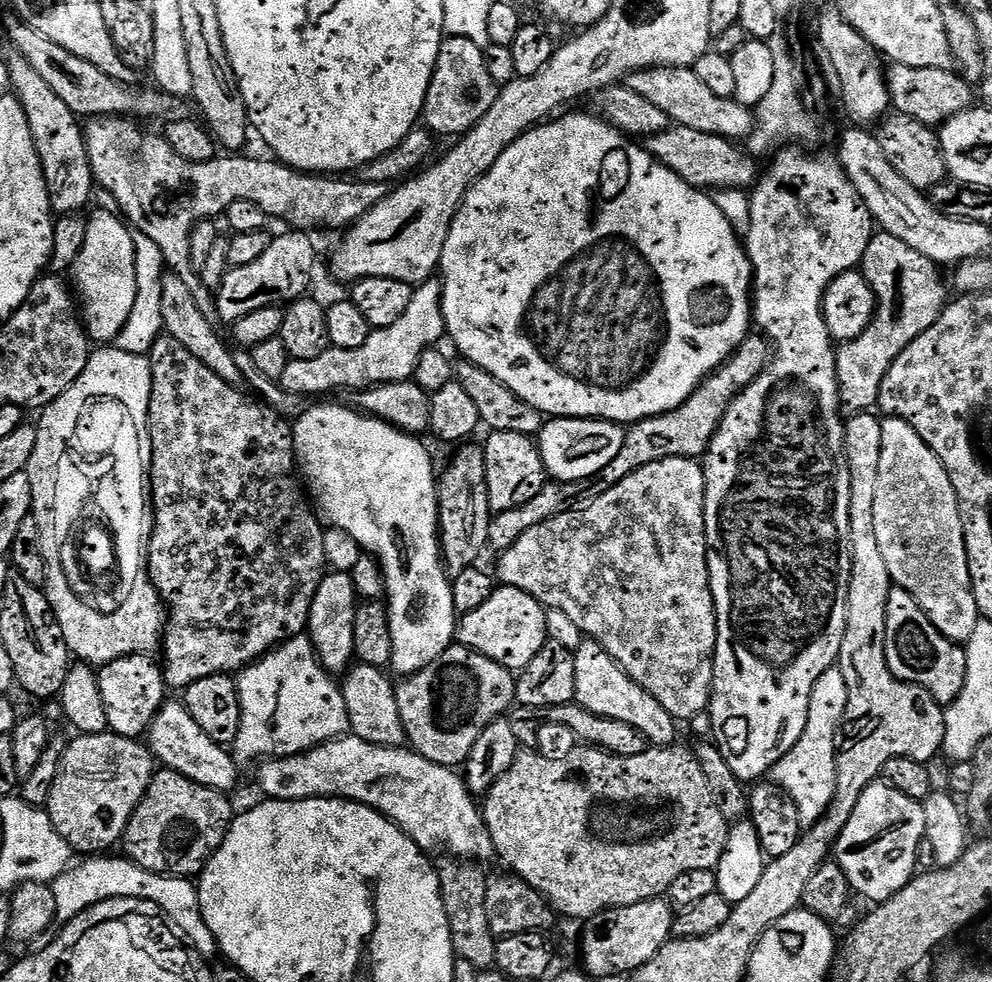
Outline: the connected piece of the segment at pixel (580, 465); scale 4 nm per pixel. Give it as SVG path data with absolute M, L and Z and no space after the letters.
M549 419L538 433L538 447L545 473L553 481L565 484L597 476L606 466L610 466L610 462L614 462L614 458L618 458L625 435L625 429L613 420Z

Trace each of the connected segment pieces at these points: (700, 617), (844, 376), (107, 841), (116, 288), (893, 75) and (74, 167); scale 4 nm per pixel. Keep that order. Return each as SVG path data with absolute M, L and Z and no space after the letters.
M675 456L658 462L650 462L639 468L634 474L622 478L610 490L603 492L594 503L587 508L574 512L563 512L561 516L550 518L522 534L514 546L510 546L505 552L499 553L501 585L517 588L526 594L530 594L544 605L545 609L553 608L562 610L567 614L574 626L589 640L597 640L606 651L613 656L626 670L626 674L646 694L658 698L662 706L672 719L677 722L692 720L700 711L707 709L712 694L712 660L716 656L716 607L712 597L710 586L710 574L708 573L708 539L706 538L706 518L704 517L704 499L706 498L706 481L704 481L703 467L695 459L686 456Z
M880 230L873 235L859 267L876 295L876 315L862 335L843 341L836 348L836 380L840 383L843 403L852 404L853 413L877 407L879 392L876 384L882 386L882 378L886 378L895 361L892 356L897 359L898 354L919 337L916 332L923 334L920 328L930 330L950 300L944 293L944 280L937 264L918 254L918 250L910 250L906 242L894 238L889 232Z
M111 730L93 736L80 734L75 738L77 740L68 749L63 749L58 778L54 782L54 790L50 790L46 811L58 834L62 834L64 841L73 850L77 853L84 852L80 854L100 854L105 850L115 849L112 847L115 844L117 847L123 841L126 826L142 802L152 777L156 775L158 764L147 743L118 736Z
M115 211L112 212L96 212L87 217L86 242L82 246L82 254L78 254L70 269L71 275L76 275L74 292L82 305L88 339L100 346L115 341L126 326L138 291L132 232L129 225Z
M889 63L886 68L888 99L901 116L909 116L928 128L939 129L955 115L973 107L973 85L967 84L960 73L949 68L915 68L905 64Z
M12 54L7 57L7 61L14 95L26 110L34 146L40 155L40 165L46 178L53 213L83 213L85 211L83 208L87 206L88 199L92 196L94 181L81 117L75 116L70 106L66 106L66 102L62 102L62 98L58 98L58 94L54 94L50 86L46 86L46 81L37 74L34 66L30 66L30 62L26 62L26 58Z

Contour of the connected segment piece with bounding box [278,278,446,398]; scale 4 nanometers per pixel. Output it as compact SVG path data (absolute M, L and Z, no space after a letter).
M431 278L413 291L406 314L402 314L394 326L373 330L366 342L354 350L329 347L328 351L318 354L318 358L292 360L278 384L296 396L320 398L323 392L336 392L339 388L363 390L375 385L411 381L416 374L418 358L422 358L426 349L439 345L439 340L443 341L445 336L442 284L439 279Z

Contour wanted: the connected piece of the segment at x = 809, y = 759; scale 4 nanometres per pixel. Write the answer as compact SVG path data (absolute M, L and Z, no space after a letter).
M839 667L828 668L810 694L810 710L802 738L772 767L771 779L794 798L801 825L811 826L820 820L836 793L836 753L847 701L846 678Z

